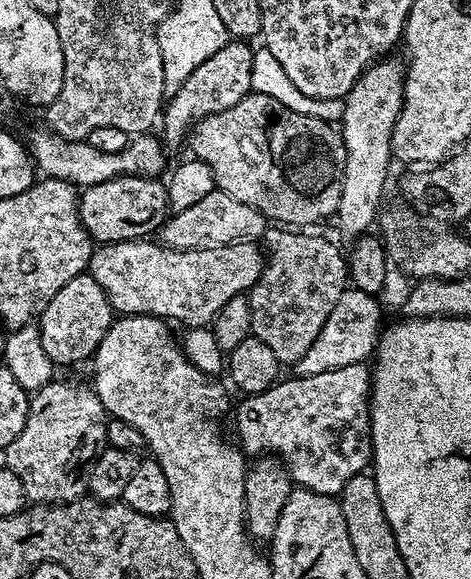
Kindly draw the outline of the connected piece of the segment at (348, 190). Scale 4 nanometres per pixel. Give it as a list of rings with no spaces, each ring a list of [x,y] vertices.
[[[385,56],[376,64],[366,68],[361,74],[360,80],[351,88],[351,92],[344,97],[345,111],[339,121],[341,139],[347,148],[347,172],[343,176],[343,196],[339,196],[339,208],[335,215],[335,222],[338,222],[347,233],[352,236],[361,236],[366,233],[369,225],[376,223],[379,218],[379,211],[382,209],[381,193],[385,190],[385,181],[389,178],[389,162],[394,161],[393,157],[393,129],[395,120],[403,108],[405,99],[405,71],[406,67],[401,66],[393,59],[393,56]]]

